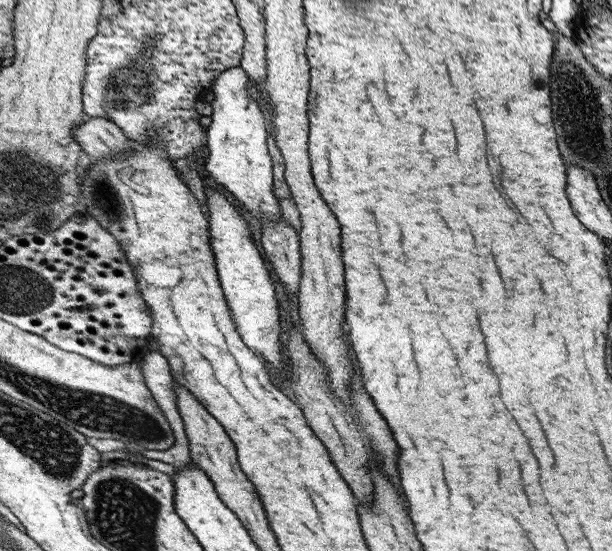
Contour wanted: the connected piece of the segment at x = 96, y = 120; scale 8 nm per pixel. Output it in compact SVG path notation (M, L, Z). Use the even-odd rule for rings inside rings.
M85 116L85 121L73 127L74 139L89 155L91 161L117 159L123 153L131 153L131 144L115 123L103 117Z

